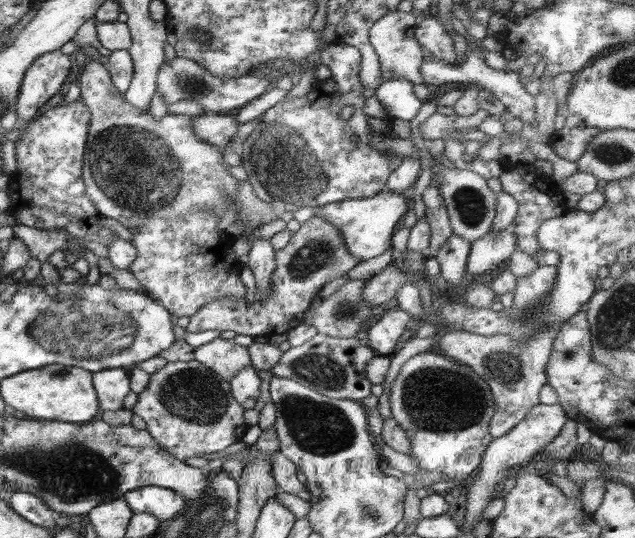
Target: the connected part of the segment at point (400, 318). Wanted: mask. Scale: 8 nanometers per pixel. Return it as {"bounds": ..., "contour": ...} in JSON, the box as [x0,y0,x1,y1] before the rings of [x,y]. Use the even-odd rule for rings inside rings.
{"bounds":[367,308,412,356],"contour":[[[395,308],[387,310],[381,314],[381,319],[377,324],[371,326],[367,331],[369,348],[377,352],[381,356],[393,356],[395,353],[395,346],[401,338],[401,334],[409,327],[412,319],[411,316]]]}

